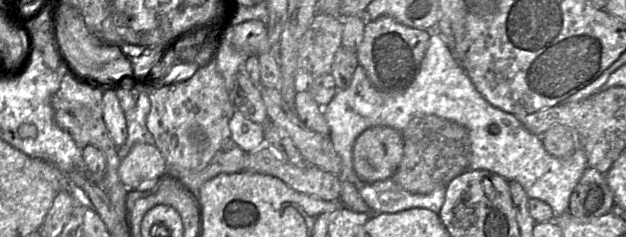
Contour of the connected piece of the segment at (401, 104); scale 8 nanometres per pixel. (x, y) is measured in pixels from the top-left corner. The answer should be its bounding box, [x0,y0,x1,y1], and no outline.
[322,34,587,216]

